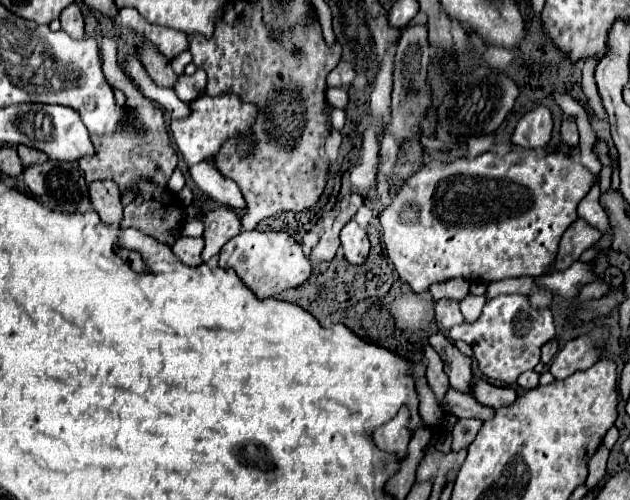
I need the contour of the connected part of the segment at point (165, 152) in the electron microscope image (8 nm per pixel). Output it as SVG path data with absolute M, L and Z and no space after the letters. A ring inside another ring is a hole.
M105 37L101 43L101 61L103 61L103 73L107 77L107 81L111 81L111 85L115 89L121 89L127 95L127 107L135 109L137 119L143 123L143 127L147 129L145 135L139 135L135 129L121 129L119 133L111 135L111 137L99 137L93 135L91 141L97 149L97 153L93 157L83 157L79 159L79 165L85 173L87 183L91 181L99 181L99 179L111 179L119 185L121 191L121 201L123 205L127 205L127 201L131 201L131 197L135 197L135 185L137 181L143 181L143 177L147 177L149 181L155 181L155 185L159 185L161 189L167 189L167 181L173 173L173 169L177 167L177 153L173 149L173 145L169 143L169 133L165 129L165 119L163 113L157 105L153 105L149 99L145 99L133 85L133 81L119 69L119 59L117 59L117 41Z

